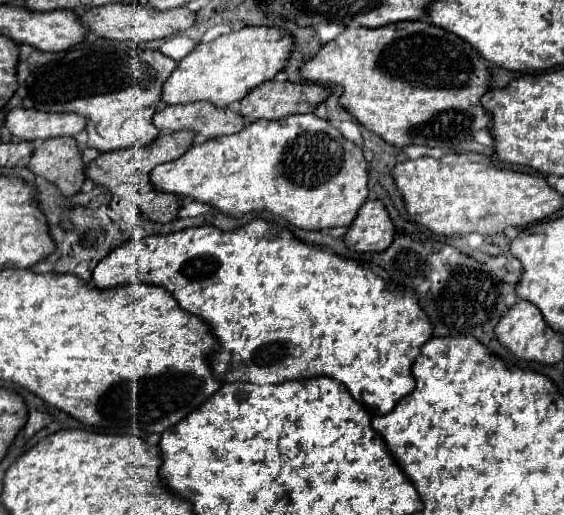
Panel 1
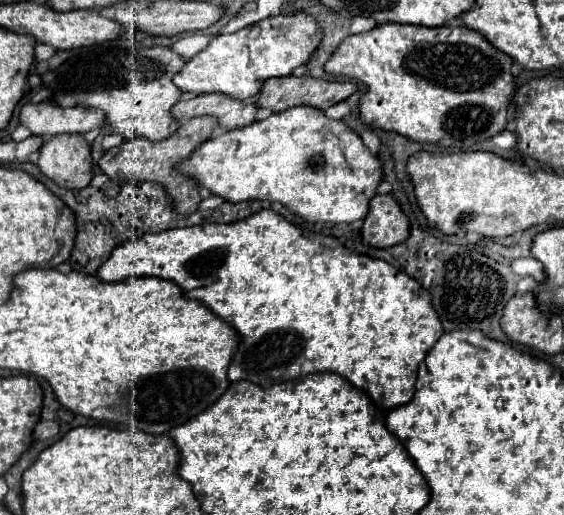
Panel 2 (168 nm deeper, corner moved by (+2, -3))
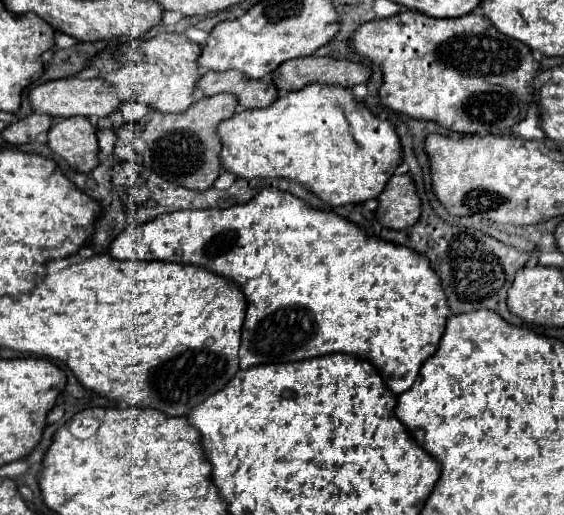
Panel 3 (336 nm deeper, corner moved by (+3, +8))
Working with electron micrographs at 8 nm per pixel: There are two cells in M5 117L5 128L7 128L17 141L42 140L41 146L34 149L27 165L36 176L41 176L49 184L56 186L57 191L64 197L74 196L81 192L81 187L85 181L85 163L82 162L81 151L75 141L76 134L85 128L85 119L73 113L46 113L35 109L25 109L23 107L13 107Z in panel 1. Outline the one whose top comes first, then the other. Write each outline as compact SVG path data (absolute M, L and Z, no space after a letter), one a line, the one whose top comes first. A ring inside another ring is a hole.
M12 106L7 114L4 126L17 141L75 137L85 128L85 119L73 113L46 113Z
M49 138L33 151L27 165L31 172L56 186L64 197L81 192L85 163L75 138Z

